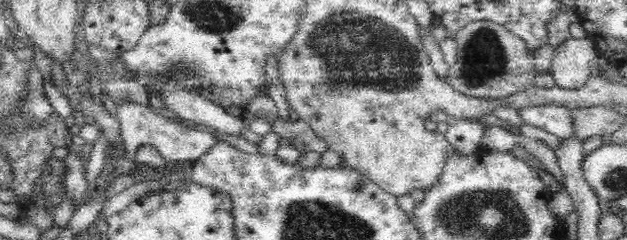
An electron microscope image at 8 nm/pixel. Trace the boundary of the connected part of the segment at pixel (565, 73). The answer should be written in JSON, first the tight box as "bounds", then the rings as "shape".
{"bounds":[550,35,599,90],"shape":[[[587,35],[578,39],[571,36],[555,48],[550,73],[560,88],[578,90],[595,73],[592,62],[599,54],[593,41],[594,38]]]}

